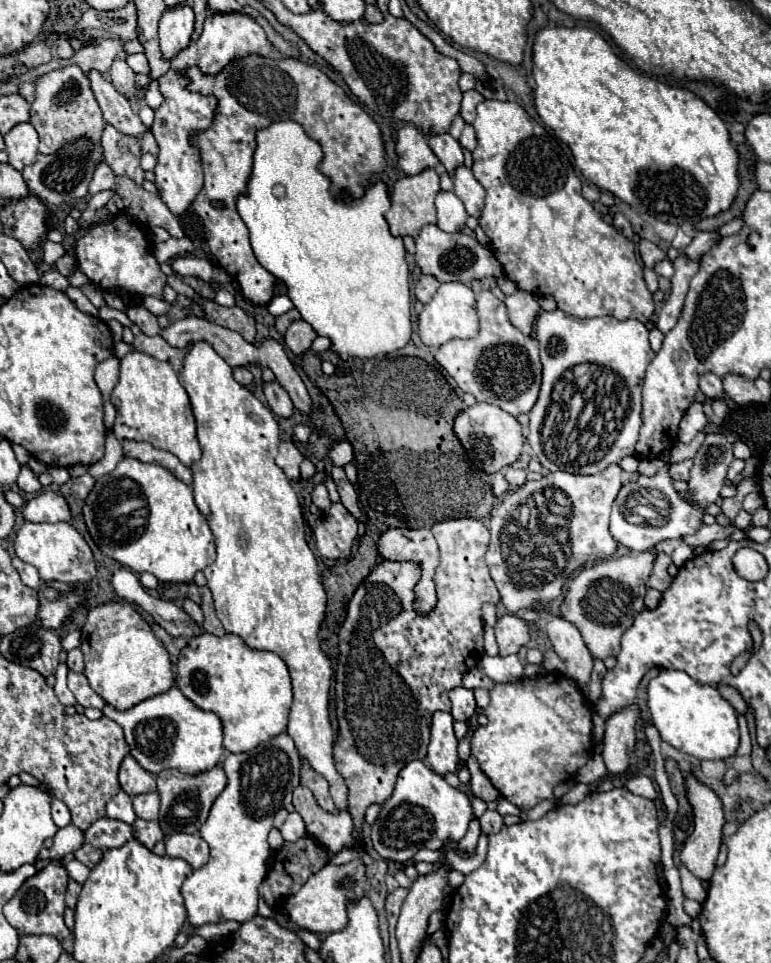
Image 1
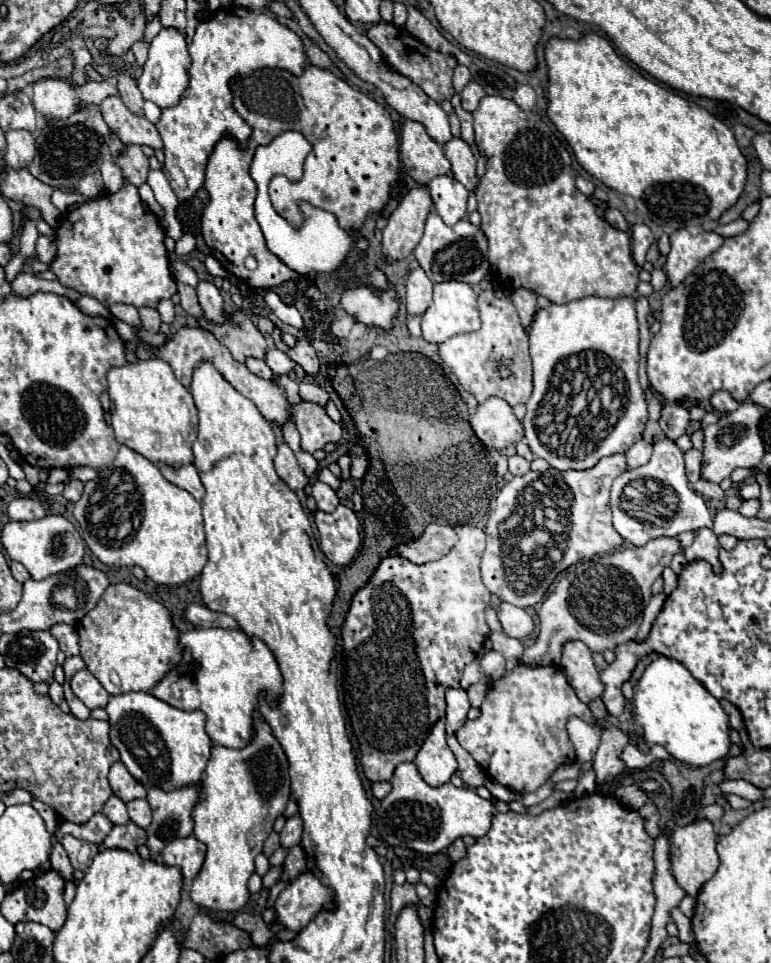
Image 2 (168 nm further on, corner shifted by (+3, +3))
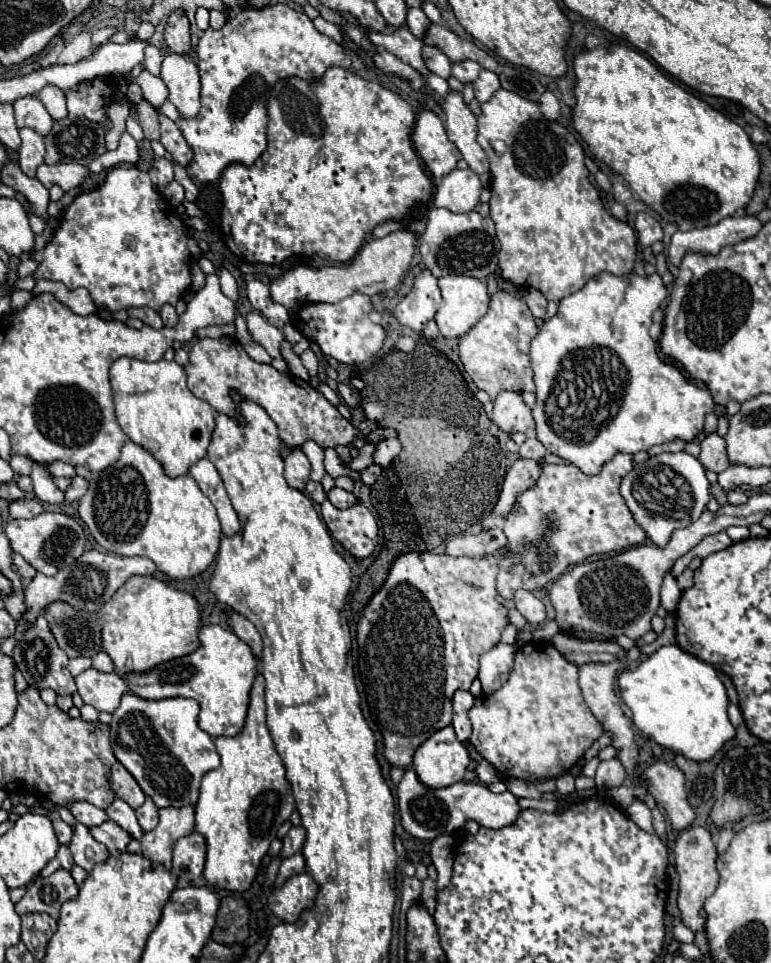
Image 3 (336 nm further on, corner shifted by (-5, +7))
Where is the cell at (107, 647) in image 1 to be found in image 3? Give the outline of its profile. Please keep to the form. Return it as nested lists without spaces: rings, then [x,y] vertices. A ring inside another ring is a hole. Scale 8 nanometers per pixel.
[[[132,576],[96,612],[102,628],[102,650],[112,658],[118,676],[144,674],[162,662],[192,654],[198,646],[200,614],[196,600],[152,576]]]

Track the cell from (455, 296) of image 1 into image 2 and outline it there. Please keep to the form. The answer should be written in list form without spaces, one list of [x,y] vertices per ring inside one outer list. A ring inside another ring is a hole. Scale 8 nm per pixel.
[[[440,282],[434,284],[434,302],[422,316],[422,336],[426,342],[440,344],[456,334],[474,332],[480,328],[476,294],[466,282]]]

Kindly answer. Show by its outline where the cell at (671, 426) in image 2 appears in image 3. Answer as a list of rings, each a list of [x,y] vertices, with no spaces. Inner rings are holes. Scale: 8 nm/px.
[[[604,272],[598,278],[590,280],[582,290],[560,300],[558,312],[544,322],[538,336],[532,340],[530,360],[536,382],[536,406],[532,408],[532,416],[536,422],[536,436],[546,450],[578,466],[584,474],[598,474],[602,470],[602,464],[608,462],[616,452],[634,454],[640,450],[648,450],[654,444],[670,442],[674,438],[694,440],[704,430],[704,416],[708,412],[714,412],[714,400],[710,392],[704,386],[700,388],[696,382],[688,380],[676,364],[664,360],[658,354],[656,342],[648,334],[652,312],[660,306],[666,294],[666,286],[658,274],[650,274],[644,278],[636,274],[616,278]],[[564,364],[566,368],[568,364],[584,368],[592,380],[594,374],[598,378],[604,378],[602,400],[594,410],[584,408],[584,418],[564,416]]]

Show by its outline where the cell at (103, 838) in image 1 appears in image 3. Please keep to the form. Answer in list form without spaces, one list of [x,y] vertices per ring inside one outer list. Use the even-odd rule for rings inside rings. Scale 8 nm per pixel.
[[[74,802],[74,804],[70,804],[70,812],[74,814],[74,818],[78,822],[82,822],[88,828],[100,826],[100,824],[104,824],[108,820],[108,814],[104,810],[96,808],[96,806],[88,804],[88,802]]]

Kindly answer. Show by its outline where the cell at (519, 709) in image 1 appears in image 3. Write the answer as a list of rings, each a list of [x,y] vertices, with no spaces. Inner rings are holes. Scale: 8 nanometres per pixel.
[[[528,642],[518,648],[514,668],[506,684],[490,694],[482,706],[474,706],[468,712],[468,718],[472,722],[472,736],[468,742],[478,750],[478,754],[494,764],[502,776],[522,778],[528,782],[538,778],[558,778],[560,774],[566,774],[582,758],[584,750],[604,734],[602,724],[594,718],[580,694],[578,666],[562,658],[562,654],[550,642]]]

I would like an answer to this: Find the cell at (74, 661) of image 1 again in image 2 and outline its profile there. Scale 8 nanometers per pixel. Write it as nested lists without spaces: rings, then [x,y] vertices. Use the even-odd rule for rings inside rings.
[[[56,624],[56,626],[50,628],[50,634],[58,640],[60,650],[62,650],[66,656],[76,656],[76,654],[80,654],[78,634],[76,634],[76,628],[74,628],[74,626],[70,626],[70,624]]]

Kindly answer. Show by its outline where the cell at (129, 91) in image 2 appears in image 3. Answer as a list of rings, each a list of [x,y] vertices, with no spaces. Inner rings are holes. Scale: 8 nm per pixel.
[[[142,100],[136,104],[136,116],[144,130],[144,136],[148,140],[158,140],[158,136],[160,136],[158,134],[158,110],[150,102]]]

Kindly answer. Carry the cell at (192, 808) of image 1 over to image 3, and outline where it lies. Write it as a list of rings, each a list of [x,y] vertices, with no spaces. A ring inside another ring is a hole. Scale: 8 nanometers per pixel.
[[[194,806],[162,808],[160,824],[142,836],[142,854],[154,864],[162,864],[170,870],[172,846],[178,838],[194,832]]]

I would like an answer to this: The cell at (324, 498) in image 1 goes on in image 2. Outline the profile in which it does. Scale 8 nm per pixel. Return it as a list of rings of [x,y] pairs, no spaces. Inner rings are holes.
[[[314,482],[312,488],[310,488],[310,494],[314,496],[314,500],[316,500],[316,504],[318,504],[318,510],[322,510],[322,512],[332,512],[332,510],[336,510],[336,506],[340,504],[336,492],[334,492],[328,484]]]

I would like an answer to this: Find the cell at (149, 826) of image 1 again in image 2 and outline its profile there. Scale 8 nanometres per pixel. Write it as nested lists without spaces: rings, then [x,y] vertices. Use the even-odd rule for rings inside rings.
[[[128,822],[126,826],[112,826],[112,834],[108,834],[108,838],[104,838],[104,842],[98,848],[104,850],[106,846],[106,848],[120,848],[120,850],[136,852],[138,846],[146,844],[146,838],[148,838],[146,830],[142,830],[134,822]]]

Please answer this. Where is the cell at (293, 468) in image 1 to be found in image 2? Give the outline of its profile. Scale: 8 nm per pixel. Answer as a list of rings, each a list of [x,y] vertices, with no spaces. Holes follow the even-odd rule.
[[[280,444],[278,446],[278,454],[274,458],[274,466],[276,466],[276,472],[278,476],[292,488],[304,488],[308,484],[308,478],[304,476],[302,468],[298,466],[298,460],[294,456],[294,452],[290,450],[288,444]]]

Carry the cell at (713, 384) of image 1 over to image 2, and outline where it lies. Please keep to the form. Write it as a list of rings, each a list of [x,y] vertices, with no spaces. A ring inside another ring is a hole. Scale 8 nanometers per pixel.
[[[720,390],[720,392],[712,394],[710,404],[714,406],[714,410],[716,410],[716,412],[722,412],[722,414],[732,412],[732,410],[736,410],[736,408],[740,406],[740,404],[738,404],[738,402],[728,394],[728,392],[724,392],[724,390]]]

